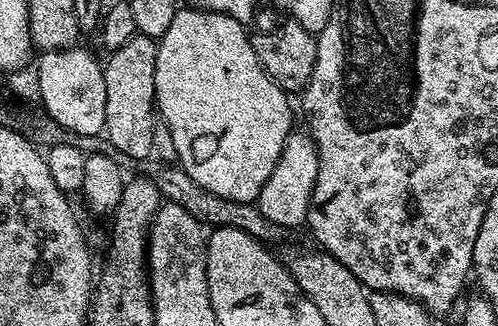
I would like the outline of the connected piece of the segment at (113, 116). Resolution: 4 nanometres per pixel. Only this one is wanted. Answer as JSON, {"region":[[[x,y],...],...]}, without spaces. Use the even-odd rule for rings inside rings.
{"region":[[[137,33],[134,37],[130,37],[130,41],[126,41],[126,45],[111,52],[107,56],[108,60],[105,58],[102,63],[106,85],[106,119],[103,134],[108,135],[109,141],[112,142],[111,150],[121,151],[116,153],[123,156],[125,160],[126,158],[147,160],[153,154],[152,134],[157,122],[154,118],[156,45],[157,40]]]}

